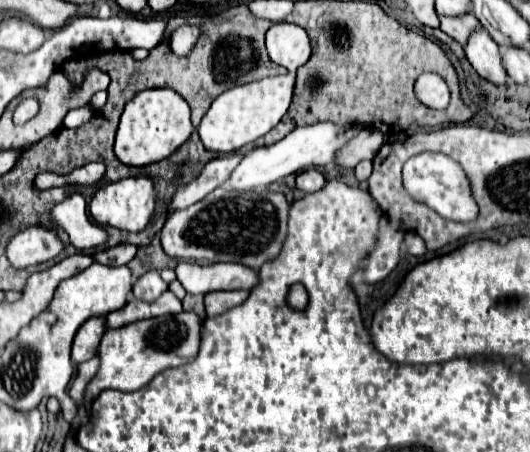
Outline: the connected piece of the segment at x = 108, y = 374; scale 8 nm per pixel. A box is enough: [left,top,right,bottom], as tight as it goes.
[71,312,201,430]

